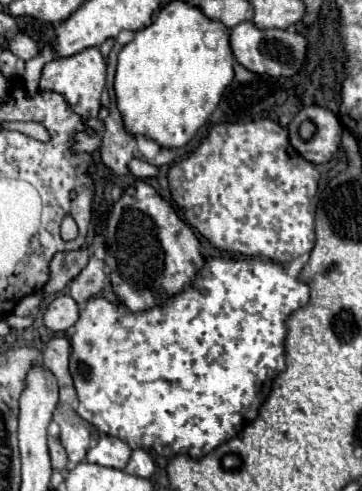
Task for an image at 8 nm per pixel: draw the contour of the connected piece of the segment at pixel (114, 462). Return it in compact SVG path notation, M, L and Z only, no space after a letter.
M101 437L95 447L89 449L87 461L103 467L113 467L113 469L125 469L127 461L131 457L131 449L125 441L115 439L115 437Z

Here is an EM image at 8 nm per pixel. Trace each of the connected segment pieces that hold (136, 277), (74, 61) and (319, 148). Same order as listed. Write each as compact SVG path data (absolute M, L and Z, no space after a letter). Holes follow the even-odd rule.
M135 181L135 185L127 187L119 201L113 203L109 211L109 221L107 221L107 255L105 263L111 269L109 279L111 285L123 305L127 305L131 311L145 311L155 305L165 303L171 295L177 295L179 291L187 289L191 281L197 275L197 269L203 267L205 259L199 251L199 241L191 227L179 219L177 211L171 207L169 201L165 201L149 183L145 181Z
M89 47L87 51L81 51L79 55L65 57L65 59L53 59L43 67L39 91L55 91L63 95L63 99L69 103L69 107L87 121L89 117L97 117L101 105L99 97L105 87L105 61L97 47Z
M319 105L303 107L291 119L287 129L289 129L289 141L295 147L295 151L299 151L299 155L303 155L303 159L311 163L327 163L341 143L341 125L337 117L329 109L323 109ZM307 119L313 121L315 133L311 139L303 141L299 137L299 125Z

